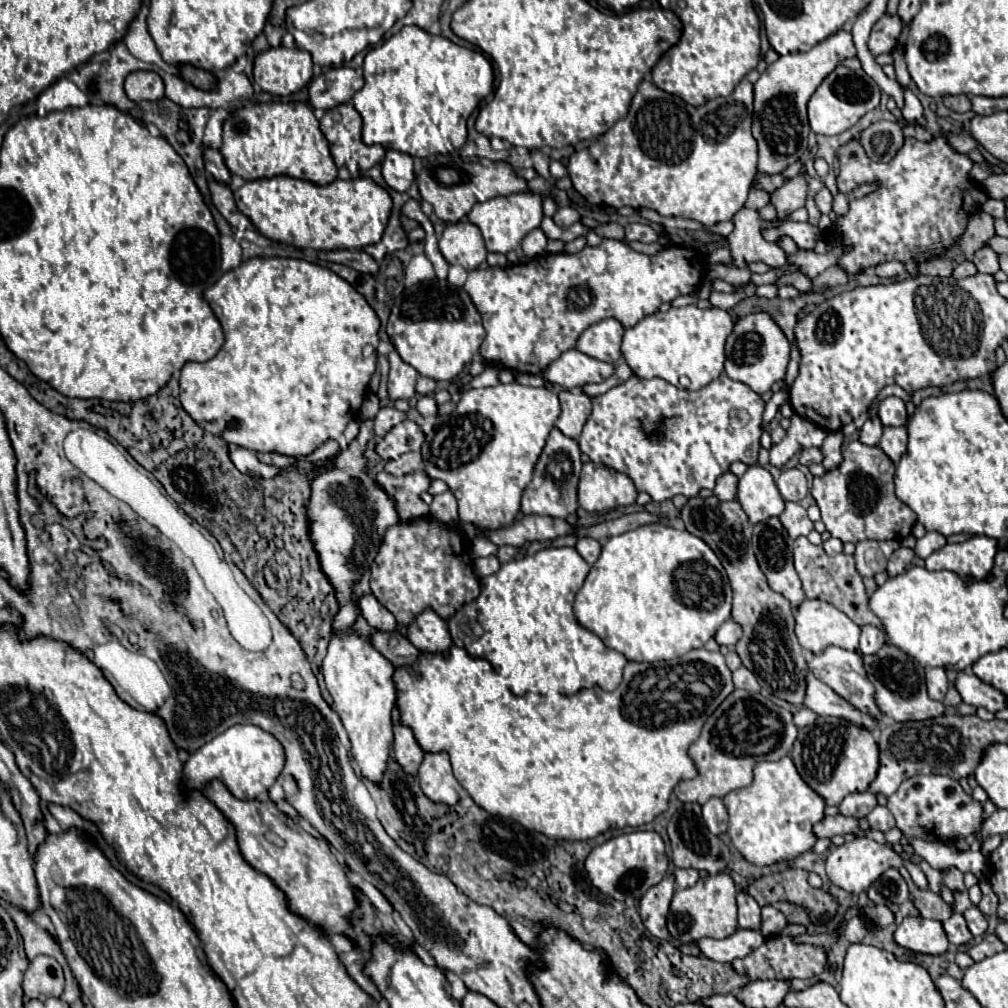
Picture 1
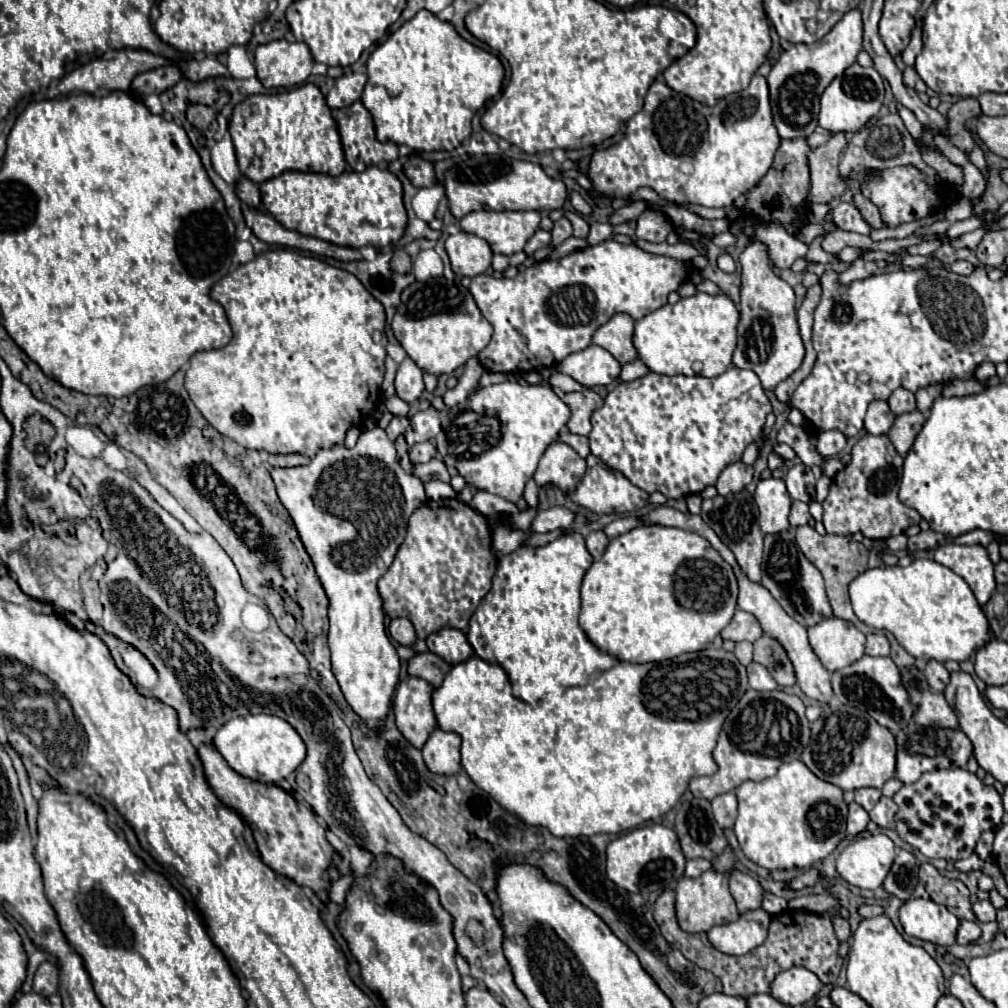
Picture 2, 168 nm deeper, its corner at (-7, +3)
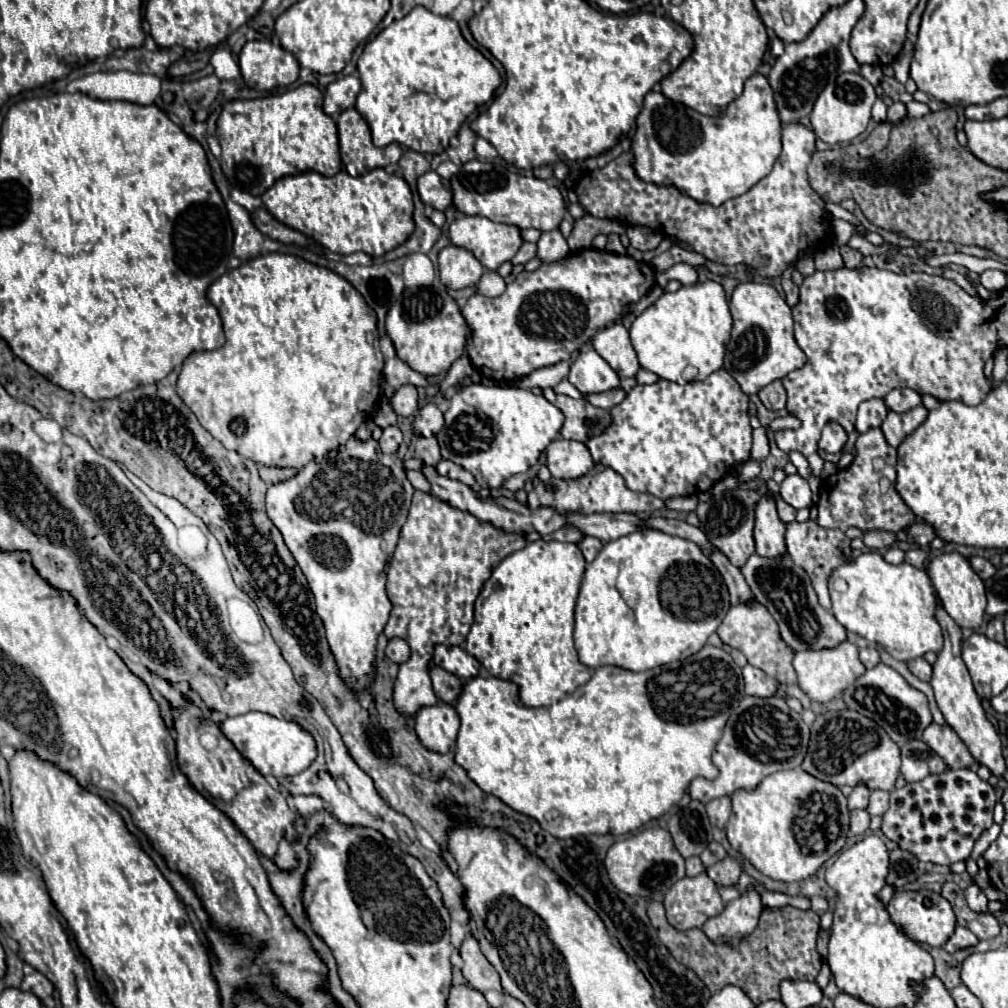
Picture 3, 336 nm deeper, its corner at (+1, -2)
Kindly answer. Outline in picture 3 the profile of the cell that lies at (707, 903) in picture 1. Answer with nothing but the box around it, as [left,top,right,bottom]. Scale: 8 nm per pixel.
[664,873,722,931]

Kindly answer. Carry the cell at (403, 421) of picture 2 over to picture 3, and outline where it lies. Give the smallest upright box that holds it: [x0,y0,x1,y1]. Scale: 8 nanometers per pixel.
[378,425,402,453]

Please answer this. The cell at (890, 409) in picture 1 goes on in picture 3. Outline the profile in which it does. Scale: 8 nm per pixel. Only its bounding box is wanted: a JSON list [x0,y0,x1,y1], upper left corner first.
[884,389,922,413]

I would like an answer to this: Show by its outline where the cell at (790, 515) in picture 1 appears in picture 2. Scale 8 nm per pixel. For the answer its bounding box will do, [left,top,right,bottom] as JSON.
[790,502,810,528]

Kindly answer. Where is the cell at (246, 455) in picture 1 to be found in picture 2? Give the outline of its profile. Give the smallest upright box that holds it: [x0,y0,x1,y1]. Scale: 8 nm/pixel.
[272,428,426,730]

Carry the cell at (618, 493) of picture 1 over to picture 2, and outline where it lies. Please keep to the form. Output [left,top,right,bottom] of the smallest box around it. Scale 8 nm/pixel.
[566,454,648,514]

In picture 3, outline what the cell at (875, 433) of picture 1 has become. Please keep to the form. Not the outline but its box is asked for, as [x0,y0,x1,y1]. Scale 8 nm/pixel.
[856,399,888,433]

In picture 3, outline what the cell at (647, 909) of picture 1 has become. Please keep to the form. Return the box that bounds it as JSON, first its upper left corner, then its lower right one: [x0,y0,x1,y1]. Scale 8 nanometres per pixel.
[648,901,822,1005]

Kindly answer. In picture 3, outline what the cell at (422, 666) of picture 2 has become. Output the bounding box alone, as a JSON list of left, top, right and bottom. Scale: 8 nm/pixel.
[430,667,462,703]

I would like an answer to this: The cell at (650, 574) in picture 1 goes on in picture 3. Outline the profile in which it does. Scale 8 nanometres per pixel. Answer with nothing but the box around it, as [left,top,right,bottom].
[574,529,728,671]

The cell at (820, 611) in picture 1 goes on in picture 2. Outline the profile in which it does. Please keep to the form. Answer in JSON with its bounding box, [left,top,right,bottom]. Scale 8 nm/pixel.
[808,618,866,672]

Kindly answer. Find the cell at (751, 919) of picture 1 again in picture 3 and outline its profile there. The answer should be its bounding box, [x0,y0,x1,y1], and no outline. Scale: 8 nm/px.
[706,857,740,887]

